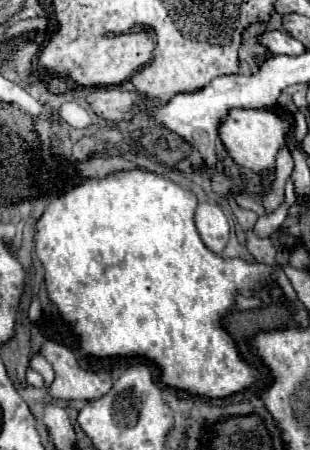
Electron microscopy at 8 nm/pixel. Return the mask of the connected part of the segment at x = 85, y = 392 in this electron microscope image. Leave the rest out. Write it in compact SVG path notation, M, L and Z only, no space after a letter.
M46 341L40 347L40 355L54 369L54 381L46 387L50 399L90 401L102 397L112 387L110 371L92 371L82 367L74 353L60 343Z

